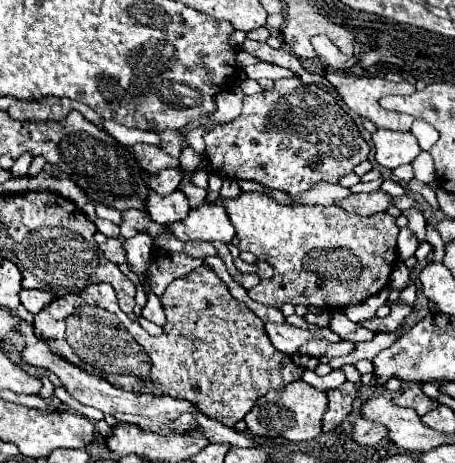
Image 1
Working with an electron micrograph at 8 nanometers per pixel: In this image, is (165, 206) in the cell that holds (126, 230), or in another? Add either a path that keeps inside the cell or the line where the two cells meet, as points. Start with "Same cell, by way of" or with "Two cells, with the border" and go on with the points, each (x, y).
Two cells, with the border (147, 211), (150, 215), (150, 218), (153, 219), (154, 222), (160, 224), (168, 224)

